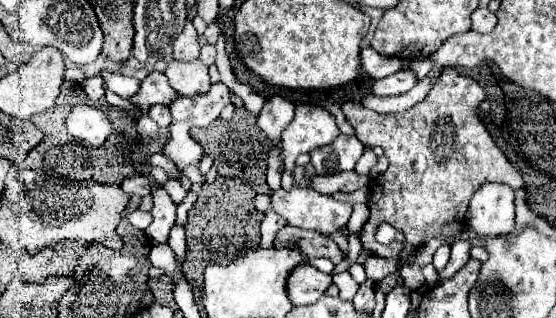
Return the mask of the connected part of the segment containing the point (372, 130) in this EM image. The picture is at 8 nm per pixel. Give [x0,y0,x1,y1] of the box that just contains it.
[340,68,524,260]

